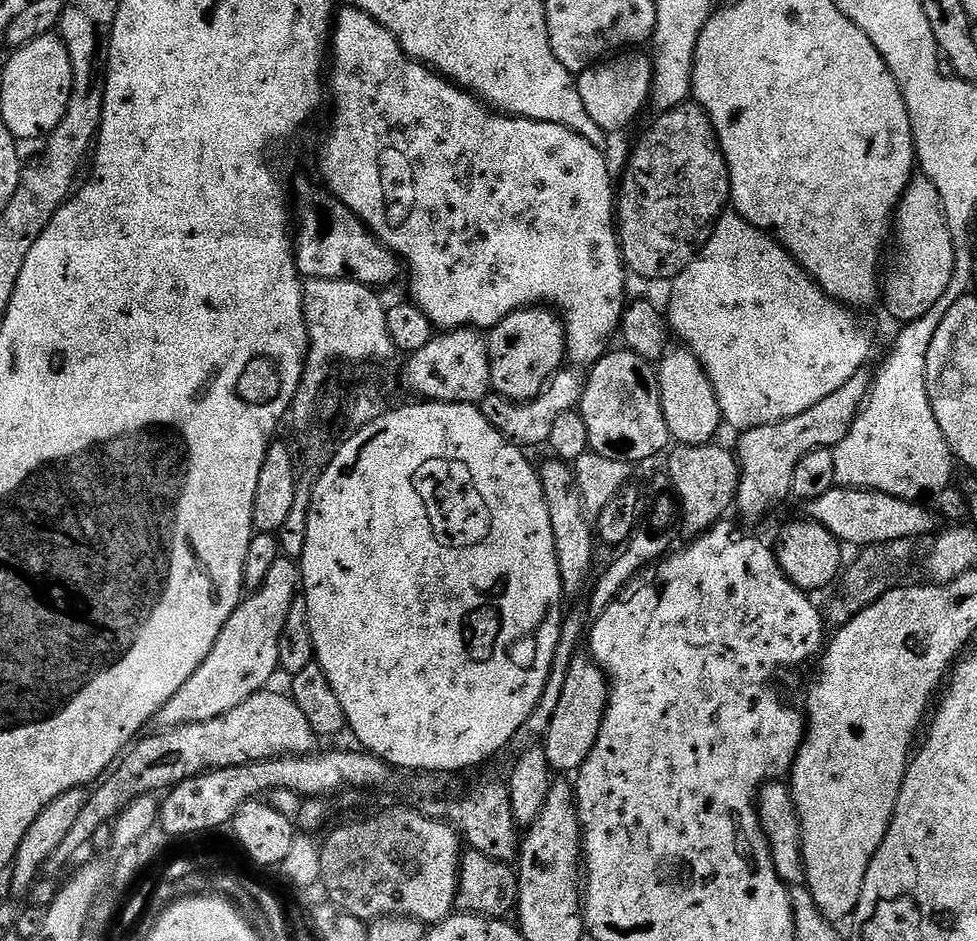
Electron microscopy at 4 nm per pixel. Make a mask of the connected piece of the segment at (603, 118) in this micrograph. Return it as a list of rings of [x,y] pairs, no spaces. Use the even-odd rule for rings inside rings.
[[[628,50],[593,64],[575,81],[591,120],[606,134],[612,134],[626,129],[647,107],[652,91],[652,59],[645,51]]]

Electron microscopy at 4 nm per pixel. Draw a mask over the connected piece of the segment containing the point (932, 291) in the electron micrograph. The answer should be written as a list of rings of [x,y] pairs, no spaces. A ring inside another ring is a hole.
[[[918,174],[908,184],[894,213],[894,240],[898,246],[892,266],[885,271],[882,296],[889,314],[899,322],[908,323],[926,314],[946,292],[952,281],[948,272],[948,247],[952,235],[945,222],[940,195],[931,179]]]

